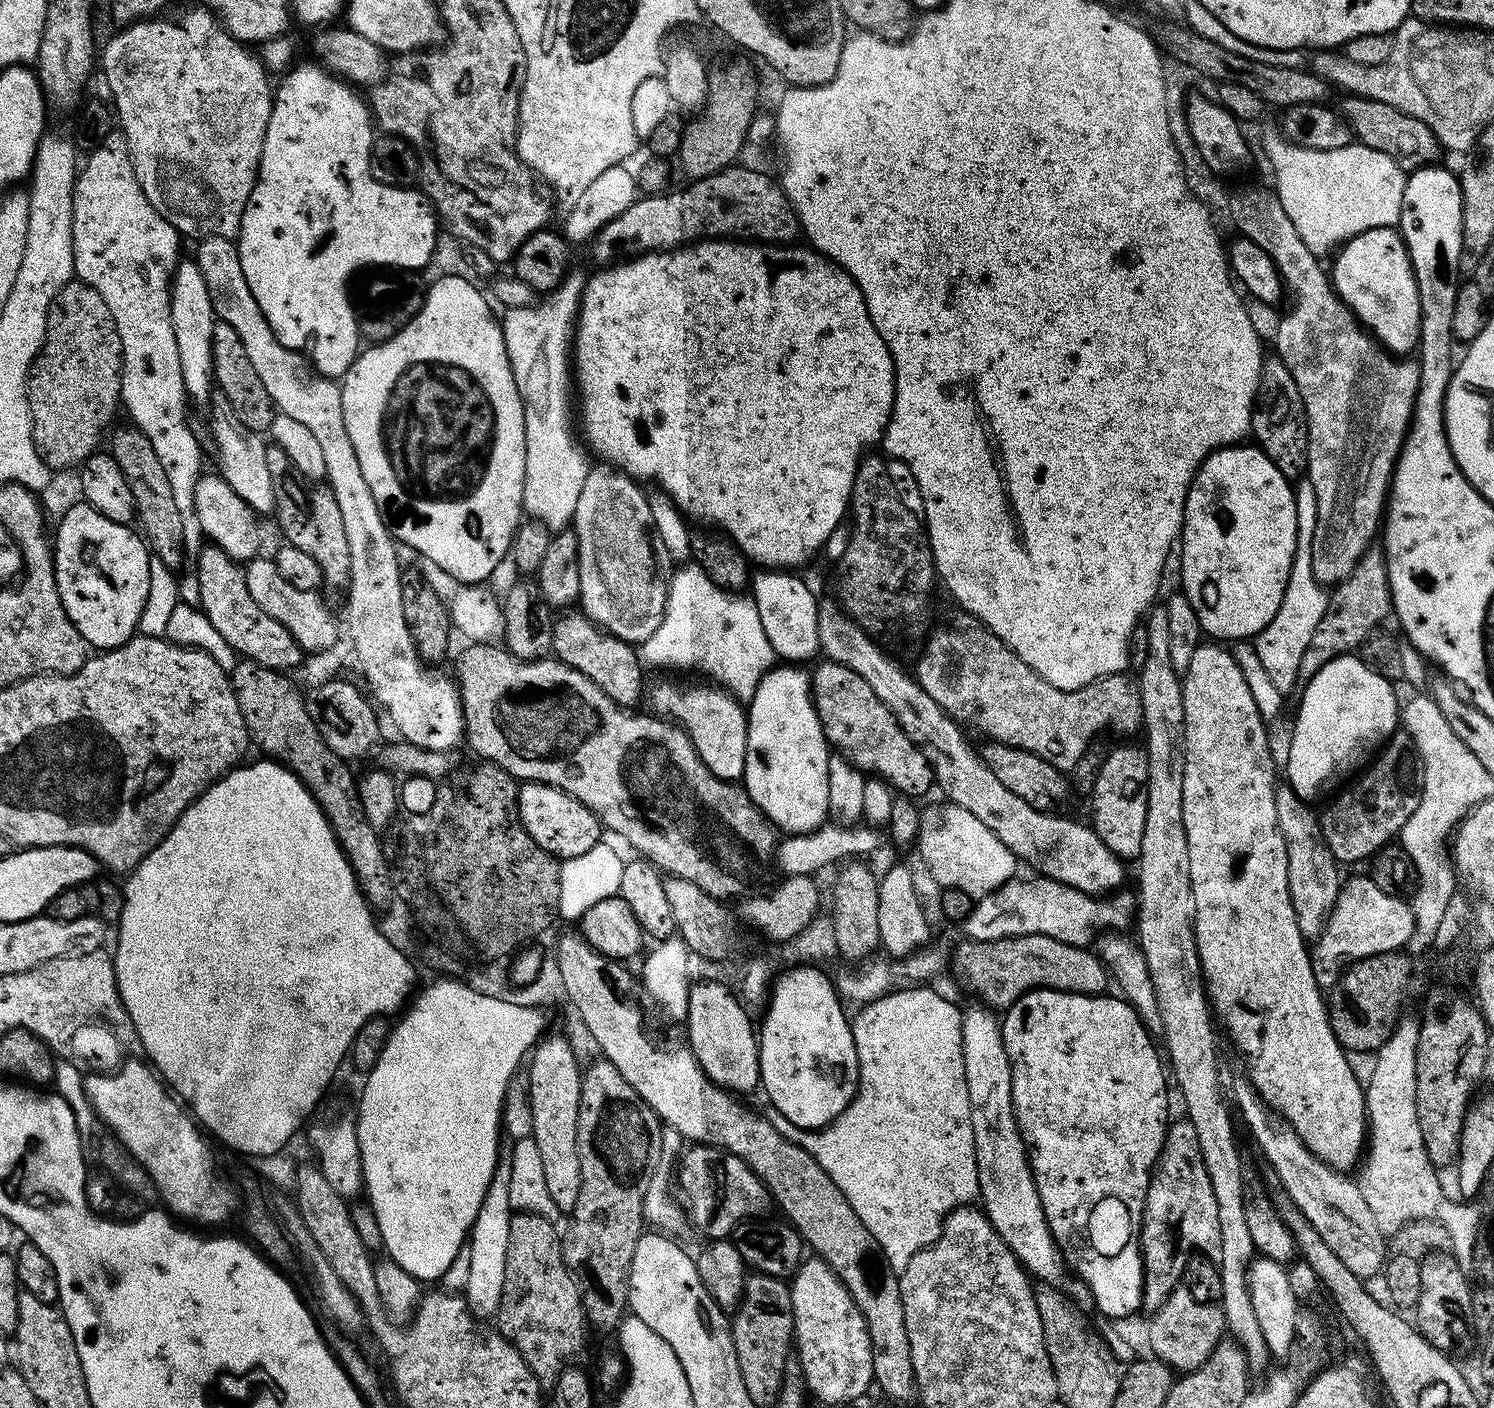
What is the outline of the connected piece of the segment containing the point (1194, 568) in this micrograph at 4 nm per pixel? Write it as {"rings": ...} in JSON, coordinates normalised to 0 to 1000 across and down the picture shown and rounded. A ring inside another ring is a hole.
{"rings":[[[831,314],[811,321],[803,329],[803,334],[798,339],[798,344],[795,346],[795,353],[793,357],[793,374],[790,376],[788,384],[790,412],[793,414],[791,421],[796,426],[797,430],[799,432],[805,451],[814,456],[822,456],[819,455],[825,455],[824,456],[835,455],[836,453],[840,453],[851,441],[853,436],[855,436],[855,430],[858,430],[858,422],[861,422],[861,413],[863,411],[863,405],[867,393],[869,368],[867,367],[867,350],[865,344],[863,343],[863,339],[859,338],[858,334],[855,334],[855,331],[853,331],[851,326],[843,317],[836,315],[835,314]]]}

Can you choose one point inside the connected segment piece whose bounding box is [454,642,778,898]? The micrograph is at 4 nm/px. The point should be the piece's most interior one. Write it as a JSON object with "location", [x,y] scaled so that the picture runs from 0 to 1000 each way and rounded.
{"location":[362,511]}

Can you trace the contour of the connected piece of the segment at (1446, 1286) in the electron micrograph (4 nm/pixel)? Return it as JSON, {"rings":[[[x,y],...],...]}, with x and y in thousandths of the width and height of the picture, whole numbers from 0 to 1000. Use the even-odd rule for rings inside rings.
{"rings":[[[959,888],[950,894],[952,903],[952,918],[946,930],[947,942],[955,952],[958,952],[959,957],[965,960],[975,962],[983,955],[985,946],[985,932],[987,935],[987,918],[983,913],[983,907],[977,901],[976,896],[971,888]]]}

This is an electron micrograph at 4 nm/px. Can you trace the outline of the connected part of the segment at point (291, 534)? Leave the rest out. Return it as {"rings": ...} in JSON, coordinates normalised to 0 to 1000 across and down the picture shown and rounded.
{"rings":[[[180,317],[178,320],[178,334],[181,334],[185,354],[183,367],[185,366],[188,376],[190,377],[189,383],[199,388],[199,391],[205,391],[205,393],[207,393],[207,396],[213,399],[218,415],[223,415],[224,417],[230,418],[234,408],[234,388],[232,388],[229,364],[226,362],[226,357],[224,357],[222,347],[207,345],[202,342],[200,337],[195,336],[194,325],[191,325],[191,322],[184,317]]]}

